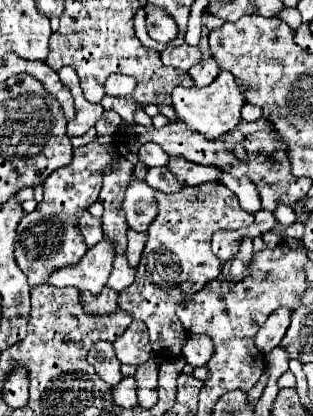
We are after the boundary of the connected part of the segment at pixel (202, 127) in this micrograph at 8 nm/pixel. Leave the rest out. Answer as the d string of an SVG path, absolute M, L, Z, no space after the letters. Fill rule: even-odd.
M222 71L208 87L176 87L172 91L172 107L178 113L178 119L182 123L186 123L192 131L202 133L204 137L216 139L222 137L224 133L228 133L230 129L234 129L238 125L240 117L240 109L244 105L244 95L238 89L238 83L234 79L234 75L230 71Z

